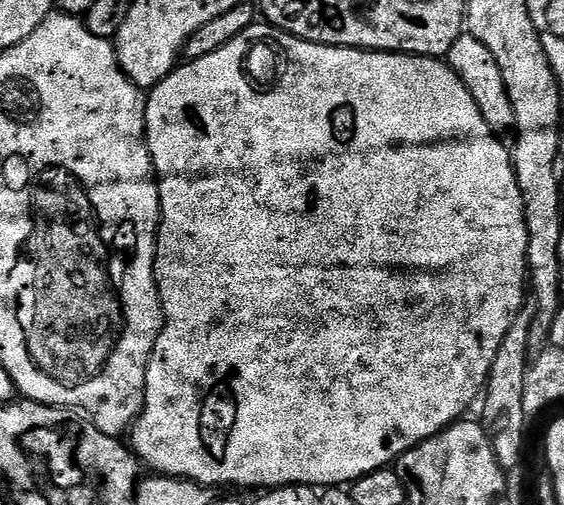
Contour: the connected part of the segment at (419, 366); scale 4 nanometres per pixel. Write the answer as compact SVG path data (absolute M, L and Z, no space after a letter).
M256 25L256 26L253 26L253 27L250 27L250 28L249 28L249 29L245 29L245 33L241 33L241 34L240 34L240 35L238 35L238 36L237 36L237 37L233 37L233 41L229 41L229 45L225 45L225 46L224 46L224 47L222 47L222 48L221 48L221 49L217 49L217 53L209 53L209 57L201 57L201 58L200 58L200 59L192 59L192 60L190 60L190 61L187 61L187 62L184 62L184 63L183 63L183 64L182 64L182 65L179 65L179 66L176 66L176 68L175 68L175 70L174 70L174 71L172 71L172 72L171 72L171 74L170 74L170 75L166 75L166 77L165 77L165 78L164 78L164 79L163 79L163 80L162 80L162 81L160 81L160 82L159 82L159 84L157 84L157 86L155 86L155 87L152 87L152 88L150 88L150 91L149 91L149 94L148 94L148 95L147 95L147 96L146 96L146 101L147 101L147 147L148 147L148 148L149 148L149 149L150 149L150 150L151 150L151 162L152 162L152 163L154 163L154 165L155 165L155 173L156 173L156 176L158 176L158 179L157 179L157 182L158 182L158 184L159 184L159 233L158 233L158 235L156 235L156 236L155 236L155 284L156 284L156 285L157 285L157 289L158 289L158 290L159 290L159 300L160 300L160 301L161 301L161 305L162 305L162 306L163 306L163 318L164 318L164 320L163 320L163 332L161 332L161 333L160 333L160 334L159 334L159 336L158 336L158 337L157 337L157 345L156 345L156 346L155 346L155 348L154 348L154 349L153 349L153 353L152 353L152 354L151 354L151 356L150 356L150 357L149 357L149 365L148 365L148 366L147 366L147 376L146 376L146 377L145 377L145 397L144 397L144 398L143 398L143 409L142 409L142 411L140 411L140 413L139 413L139 417L138 417L138 419L136 419L136 420L135 420L135 422L134 422L134 424L133 424L133 426L132 426L132 427L131 427L131 428L130 428L130 431L129 431L129 440L130 440L130 439L131 439L131 443L130 443L130 442L129 442L129 447L130 447L130 450L132 450L132 451L134 451L134 452L135 452L135 454L136 454L136 456L138 456L138 458L139 458L139 459L140 459L140 460L142 460L142 462L143 462L143 463L144 463L144 464L146 464L146 466L147 466L147 463L148 463L148 465L149 465L149 466L151 466L151 467L152 467L152 469L150 469L150 470L151 470L151 471L152 471L152 472L155 472L155 473L158 473L158 474L159 474L159 475L160 475L160 476L171 476L171 477L173 477L173 478L179 478L179 479L192 479L192 480L193 480L193 481L197 481L197 482L198 482L198 483L203 483L203 484L205 484L205 486L206 486L206 487L213 487L213 488L216 488L216 489L222 489L222 487L259 487L259 488L258 488L258 489L274 489L274 488L276 488L276 487L290 487L290 486L292 486L292 485L302 485L302 486L304 486L304 487L314 487L314 488L316 488L316 489L326 489L326 488L329 488L329 487L343 487L343 486L344 486L344 485L350 485L350 484L352 484L352 483L354 483L354 482L355 482L355 480L357 480L357 479L360 479L360 478L361 478L361 477L365 477L365 476L366 476L366 475L368 475L368 474L369 474L369 473L373 473L373 472L374 472L374 471L381 471L381 470L384 470L384 468L386 468L386 467L387 467L387 466L388 466L388 465L391 465L391 464L394 464L394 463L395 463L395 462L396 462L396 460L398 460L398 458L399 458L399 456L400 456L400 455L403 455L403 454L405 454L405 453L406 453L406 451L408 451L408 450L409 450L409 449L413 449L413 448L414 448L414 447L416 447L416 446L417 446L417 445L418 445L418 443L424 443L424 441L425 441L425 440L427 440L427 439L432 439L432 438L433 438L433 437L434 437L434 436L435 436L435 435L438 435L438 434L439 434L439 432L440 432L440 431L444 431L444 430L445 430L445 428L447 428L447 427L450 427L450 426L451 426L451 424L452 424L452 423L454 423L454 422L456 422L456 421L459 421L459 420L462 420L462 419L463 419L463 418L464 418L464 416L466 416L466 415L463 415L463 414L465 414L465 413L466 413L466 411L467 411L467 406L469 406L469 405L470 405L470 403L471 403L471 402L473 402L473 401L474 401L474 399L475 399L475 398L477 398L477 399L476 399L476 400L478 400L478 399L479 399L479 398L480 398L480 395L481 395L481 392L482 392L482 391L483 391L483 390L484 390L484 388L486 388L486 385L487 385L487 376L488 376L488 375L489 375L489 373L490 373L490 369L491 369L491 366L492 366L492 365L493 365L493 361L494 361L494 360L495 360L495 358L496 358L496 357L497 357L497 353L498 353L498 352L499 352L499 350L500 350L500 349L501 349L501 345L502 345L502 344L503 344L503 342L504 342L504 341L505 341L505 333L509 333L509 325L513 325L513 321L514 321L514 320L515 320L515 318L517 318L517 316L519 316L519 311L520 311L520 309L521 309L521 308L523 308L523 305L524 305L524 302L525 302L525 296L523 296L523 290L525 290L525 289L526 289L526 290L528 290L528 287L529 287L529 272L528 272L528 269L527 269L527 226L526 226L526 225L525 225L525 205L524 205L524 204L523 204L523 198L522 198L522 197L521 197L521 189L520 189L520 188L519 188L519 186L518 186L518 185L517 185L517 177L516 177L516 176L515 176L515 165L514 165L514 162L513 162L513 155L512 155L512 152L511 152L511 151L510 151L510 150L508 150L508 148L507 148L507 147L506 147L506 146L505 146L505 144L504 144L504 143L503 143L503 142L501 142L501 140L499 140L499 139L498 139L498 137L496 137L496 136L495 136L495 135L494 135L494 133L492 133L492 132L491 132L491 130L490 130L490 129L489 129L489 125L485 125L485 117L481 117L481 109L477 109L477 101L473 101L473 97L469 97L469 89L465 89L465 85L464 85L464 84L463 84L463 82L462 82L462 81L460 81L460 79L459 79L459 78L458 78L458 77L457 77L457 73L456 73L456 72L455 72L455 71L453 71L453 70L451 70L451 68L450 68L450 67L448 67L448 66L447 66L447 64L446 64L446 62L443 62L443 61L440 61L440 60L439 60L439 59L438 59L438 58L435 58L435 57L428 57L428 56L426 56L426 55L401 55L401 54L398 54L398 53L396 53L396 52L394 52L394 51L365 51L365 50L362 50L362 49L360 49L360 48L358 48L358 47L326 47L326 45L324 45L324 43L310 43L310 42L309 42L309 41L305 41L305 40L304 40L304 39L299 39L299 38L297 38L297 37L296 37L296 36L295 36L295 35L290 35L290 34L289 34L289 33L288 33L288 32L287 32L287 31L280 31L280 30L279 30L279 28L277 28L277 27L272 27L272 26L270 26L270 25Z

